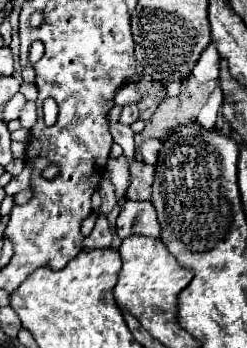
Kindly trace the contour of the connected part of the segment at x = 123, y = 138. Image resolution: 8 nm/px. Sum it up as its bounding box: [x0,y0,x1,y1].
[109,123,135,161]

